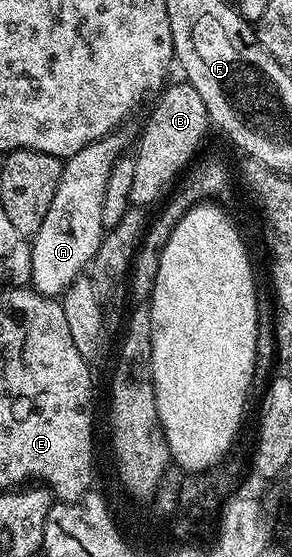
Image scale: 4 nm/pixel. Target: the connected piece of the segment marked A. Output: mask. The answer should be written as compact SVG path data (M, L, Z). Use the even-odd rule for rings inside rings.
M113 132L100 138L94 144L86 144L82 152L74 152L74 156L63 159L62 176L58 180L58 188L54 192L54 200L50 200L50 208L46 208L46 220L42 220L42 228L30 239L30 268L32 269L31 289L47 298L56 298L64 293L76 278L81 277L89 269L100 242L103 241L106 228L102 224L102 200L106 196L106 180L110 180L110 168L125 153L124 138L120 132Z

